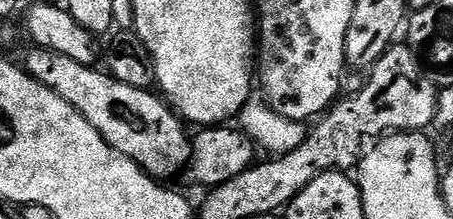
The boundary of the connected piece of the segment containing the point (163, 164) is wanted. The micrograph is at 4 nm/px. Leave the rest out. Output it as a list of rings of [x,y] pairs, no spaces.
[[[37,47],[31,50],[24,62],[26,72],[80,111],[120,155],[132,159],[155,179],[174,177],[189,166],[191,134],[186,134],[183,118],[157,92],[120,83],[109,72],[101,73],[94,65],[76,63],[68,55],[56,55],[56,51]]]

